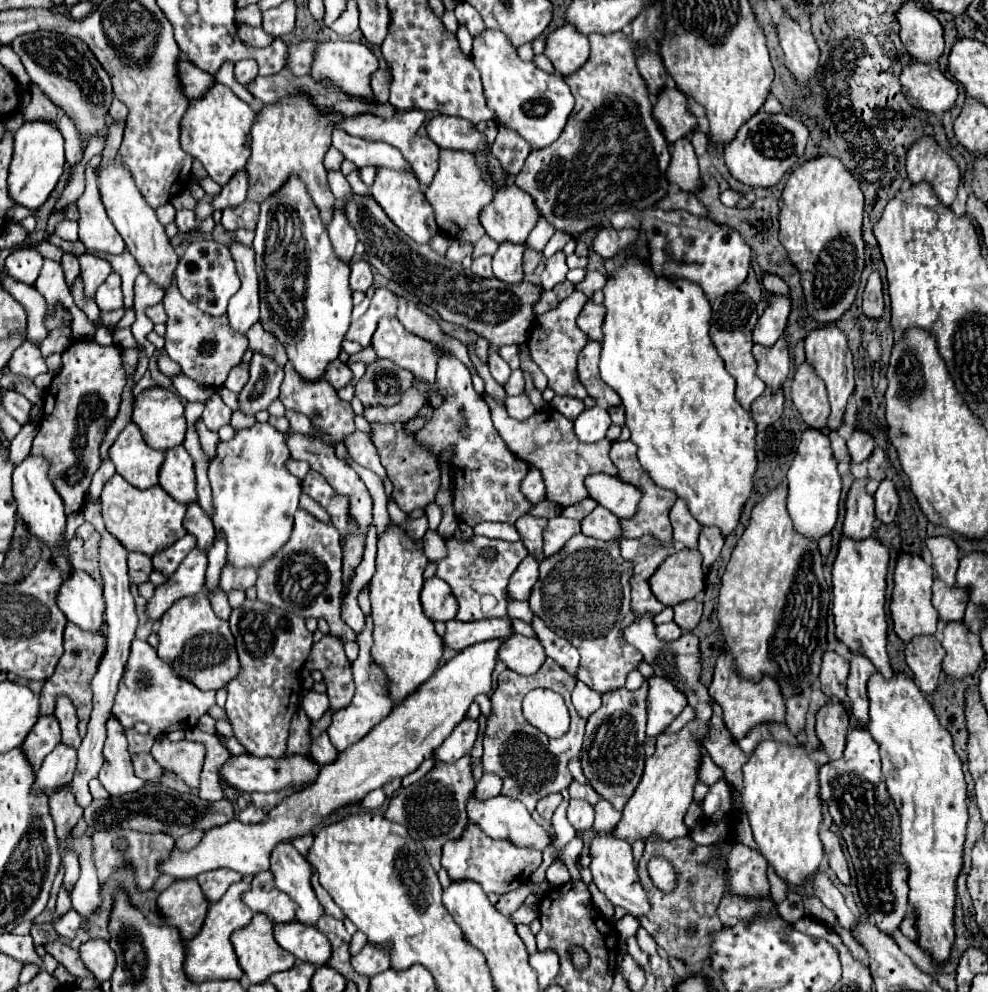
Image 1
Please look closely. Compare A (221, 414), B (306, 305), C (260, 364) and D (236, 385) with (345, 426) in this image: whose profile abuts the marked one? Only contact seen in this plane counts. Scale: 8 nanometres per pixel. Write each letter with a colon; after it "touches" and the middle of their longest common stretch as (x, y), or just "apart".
A: apart
B: touches (302, 375)
C: touches (282, 381)
D: apart

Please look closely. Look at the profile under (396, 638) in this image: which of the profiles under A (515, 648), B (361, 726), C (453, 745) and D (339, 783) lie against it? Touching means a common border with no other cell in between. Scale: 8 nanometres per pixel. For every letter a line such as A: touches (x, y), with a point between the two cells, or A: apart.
A: apart
B: touches (377, 662)
C: apart
D: touches (418, 687)

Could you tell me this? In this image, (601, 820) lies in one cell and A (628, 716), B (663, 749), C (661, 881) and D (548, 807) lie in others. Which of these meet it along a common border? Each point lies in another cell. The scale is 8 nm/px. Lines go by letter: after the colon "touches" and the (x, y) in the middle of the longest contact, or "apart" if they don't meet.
A: touches (611, 804)
B: touches (619, 821)
C: apart
D: apart

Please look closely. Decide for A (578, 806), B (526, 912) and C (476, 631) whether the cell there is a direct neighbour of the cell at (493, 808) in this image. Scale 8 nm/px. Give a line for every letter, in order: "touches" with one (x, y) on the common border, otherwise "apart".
A: apart
B: apart
C: apart

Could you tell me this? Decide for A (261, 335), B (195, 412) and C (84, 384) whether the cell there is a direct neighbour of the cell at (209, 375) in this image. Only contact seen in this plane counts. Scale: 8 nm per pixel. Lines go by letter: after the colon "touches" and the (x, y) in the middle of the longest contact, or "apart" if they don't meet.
A: touches (247, 339)
B: apart
C: apart

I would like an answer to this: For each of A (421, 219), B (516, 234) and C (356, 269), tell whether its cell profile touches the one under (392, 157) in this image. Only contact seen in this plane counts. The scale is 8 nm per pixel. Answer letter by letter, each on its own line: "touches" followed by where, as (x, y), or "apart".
A: touches (393, 167)
B: apart
C: apart

